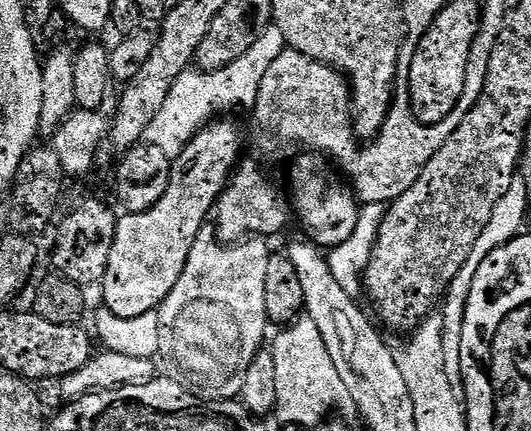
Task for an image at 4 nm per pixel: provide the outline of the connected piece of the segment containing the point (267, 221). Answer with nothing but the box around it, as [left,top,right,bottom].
[213,159,291,246]

